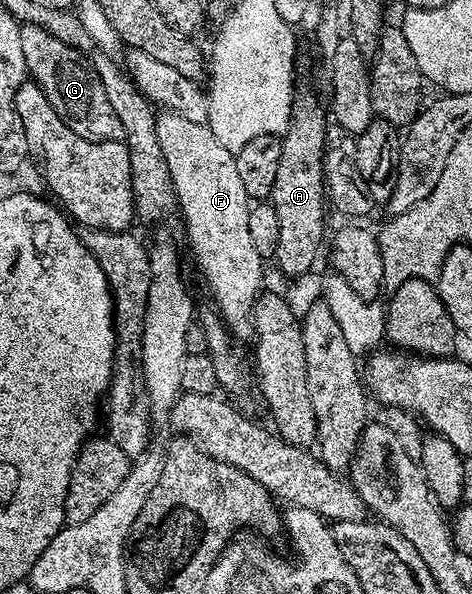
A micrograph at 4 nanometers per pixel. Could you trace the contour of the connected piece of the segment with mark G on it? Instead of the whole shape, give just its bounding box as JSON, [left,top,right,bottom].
[20,25,124,142]

